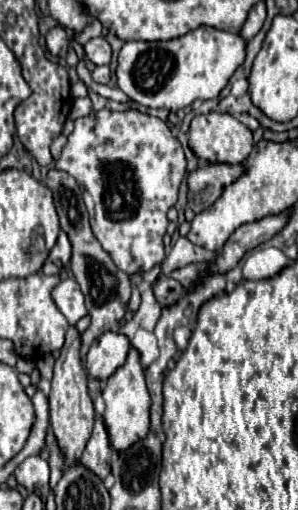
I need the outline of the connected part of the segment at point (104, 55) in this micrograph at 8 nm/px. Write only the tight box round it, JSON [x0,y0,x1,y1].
[84,36,112,66]

